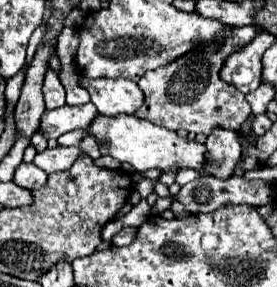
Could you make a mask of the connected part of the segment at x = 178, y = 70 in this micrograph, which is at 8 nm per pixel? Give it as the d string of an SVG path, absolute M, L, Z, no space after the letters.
M228 26L224 28L224 44L212 42L202 48L192 48L170 64L146 72L138 80L138 86L144 90L146 100L136 116L168 130L184 130L188 134L210 136L216 128L238 130L250 116L250 104L242 92L220 78L220 70L226 58L250 44L256 34L258 32L254 26Z

